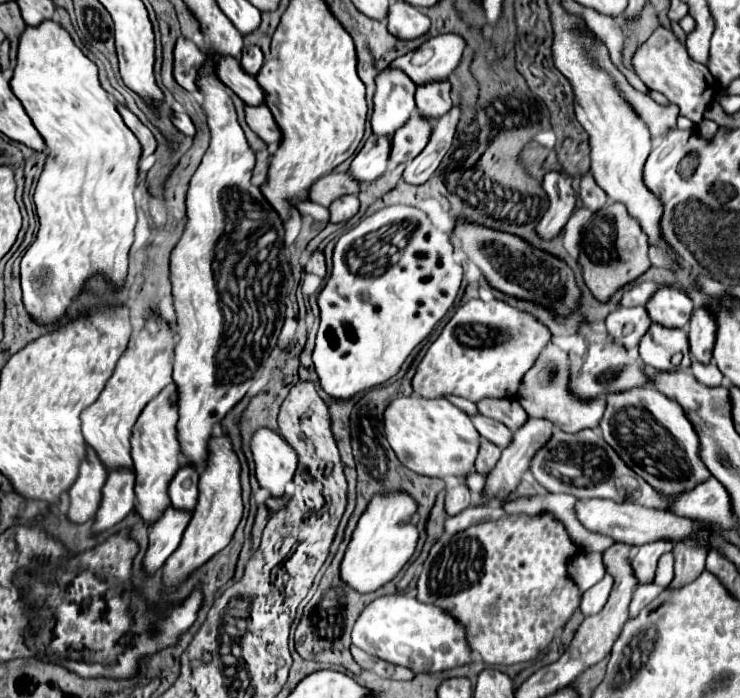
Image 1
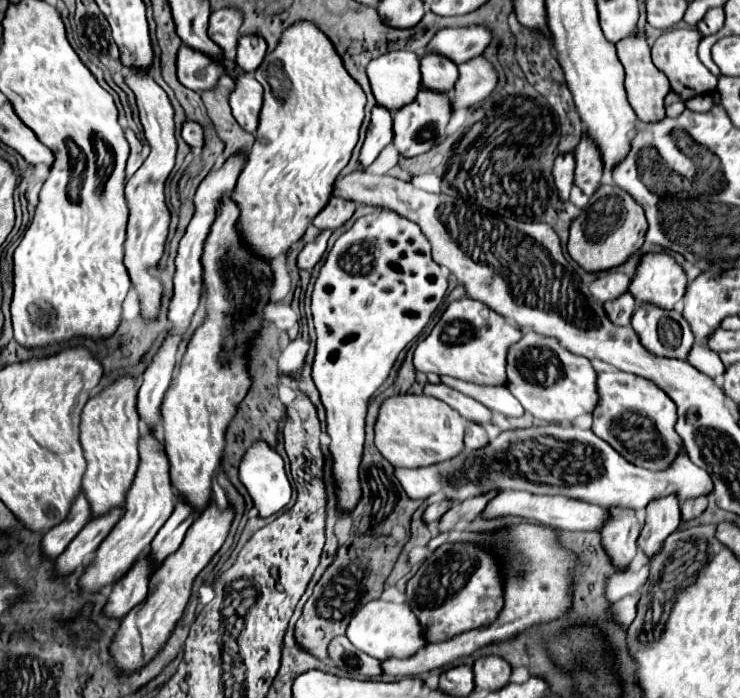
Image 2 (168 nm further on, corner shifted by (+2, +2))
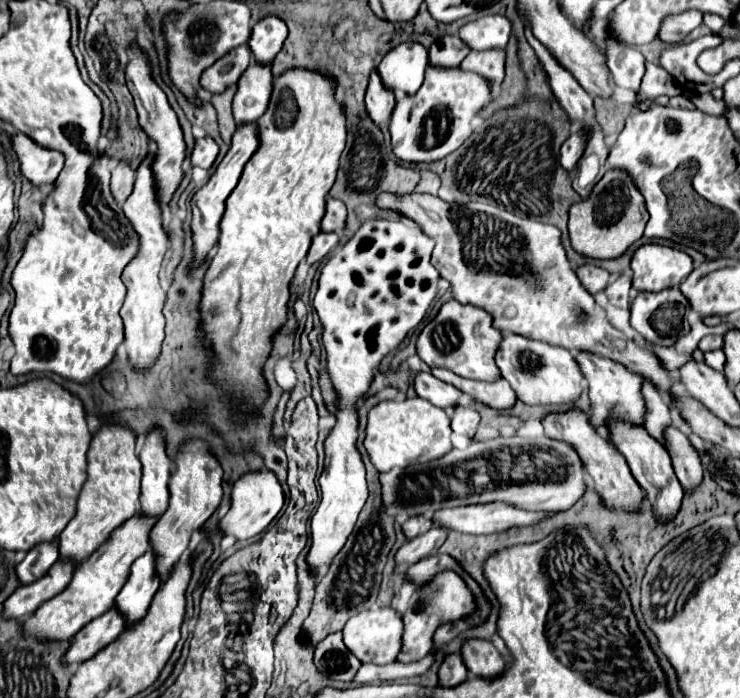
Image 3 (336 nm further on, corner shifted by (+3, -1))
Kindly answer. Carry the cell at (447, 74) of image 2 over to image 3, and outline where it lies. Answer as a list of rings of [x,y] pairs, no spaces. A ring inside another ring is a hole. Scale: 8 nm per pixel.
[[[455,34],[453,36],[441,36],[429,48],[429,62],[431,64],[443,64],[447,68],[457,68],[469,52],[471,52],[471,48],[459,36],[455,36]]]

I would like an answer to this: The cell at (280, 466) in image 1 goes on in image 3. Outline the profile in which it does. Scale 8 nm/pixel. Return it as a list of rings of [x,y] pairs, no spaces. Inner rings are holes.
[[[269,470],[249,472],[249,474],[241,476],[235,482],[233,494],[231,494],[231,508],[219,520],[219,532],[223,536],[233,536],[235,540],[249,540],[249,538],[261,534],[269,526],[269,522],[281,510],[283,502],[285,502],[285,496],[283,496],[281,484],[277,482],[277,478],[275,478],[273,472],[269,472]]]

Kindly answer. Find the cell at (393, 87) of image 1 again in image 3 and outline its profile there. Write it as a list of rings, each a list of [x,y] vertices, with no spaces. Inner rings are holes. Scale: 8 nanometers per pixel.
[[[405,42],[387,52],[379,64],[379,74],[387,88],[411,94],[423,84],[427,64],[427,48],[419,42]]]

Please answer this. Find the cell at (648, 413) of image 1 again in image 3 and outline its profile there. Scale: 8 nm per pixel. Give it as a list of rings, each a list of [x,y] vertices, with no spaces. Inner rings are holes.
[[[577,352],[575,356],[587,384],[589,384],[589,398],[593,404],[593,418],[591,424],[595,424],[595,428],[599,428],[605,436],[607,436],[607,428],[605,428],[605,420],[607,416],[619,416],[623,420],[635,420],[635,424],[643,424],[643,412],[645,412],[645,404],[643,404],[643,396],[641,396],[641,376],[635,372],[629,372],[623,364],[605,358],[601,354],[595,352]]]

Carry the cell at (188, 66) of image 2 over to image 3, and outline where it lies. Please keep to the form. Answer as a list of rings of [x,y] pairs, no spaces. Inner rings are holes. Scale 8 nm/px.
[[[247,44],[235,48],[231,54],[223,56],[223,60],[219,60],[213,68],[207,68],[207,72],[203,72],[201,86],[213,94],[223,92],[231,84],[237,84],[237,80],[247,70],[251,60],[253,60],[253,54]]]

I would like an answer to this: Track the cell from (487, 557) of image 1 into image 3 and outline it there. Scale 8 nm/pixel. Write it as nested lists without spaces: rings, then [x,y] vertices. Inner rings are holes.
[[[443,572],[439,574],[431,584],[423,588],[413,588],[409,610],[403,616],[403,638],[401,638],[401,652],[397,656],[397,662],[409,664],[409,662],[419,662],[421,658],[427,656],[427,652],[433,646],[433,632],[437,630],[439,624],[459,620],[463,616],[469,616],[475,610],[475,600],[465,582],[453,574],[453,572]]]

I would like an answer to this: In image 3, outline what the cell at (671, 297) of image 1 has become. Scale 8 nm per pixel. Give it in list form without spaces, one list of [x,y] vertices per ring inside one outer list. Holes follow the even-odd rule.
[[[645,244],[633,252],[633,288],[659,292],[659,288],[679,286],[693,270],[693,258],[677,248]]]

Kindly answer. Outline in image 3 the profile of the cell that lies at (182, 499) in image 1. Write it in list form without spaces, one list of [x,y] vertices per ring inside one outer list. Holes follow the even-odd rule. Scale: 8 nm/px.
[[[145,552],[133,562],[131,574],[115,600],[115,608],[123,616],[125,628],[131,628],[133,624],[145,618],[147,608],[151,606],[151,600],[159,590],[159,578],[153,570],[155,568],[153,560],[155,554]]]

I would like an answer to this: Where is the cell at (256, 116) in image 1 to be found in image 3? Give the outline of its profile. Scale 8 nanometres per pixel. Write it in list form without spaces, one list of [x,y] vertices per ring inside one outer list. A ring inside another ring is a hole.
[[[253,62],[251,68],[243,72],[233,98],[233,114],[237,124],[255,122],[259,116],[263,116],[271,98],[273,80],[271,64]]]

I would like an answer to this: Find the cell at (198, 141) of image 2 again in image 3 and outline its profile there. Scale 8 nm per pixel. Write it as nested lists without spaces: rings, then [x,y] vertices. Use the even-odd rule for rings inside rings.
[[[211,138],[197,140],[195,150],[193,150],[193,154],[191,154],[191,164],[209,170],[209,168],[213,166],[215,158],[217,158],[217,152],[219,152],[219,146],[217,146]]]

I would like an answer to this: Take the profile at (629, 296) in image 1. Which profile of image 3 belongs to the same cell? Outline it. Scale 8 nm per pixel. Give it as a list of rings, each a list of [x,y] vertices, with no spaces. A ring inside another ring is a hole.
[[[583,264],[583,266],[579,266],[577,268],[577,276],[579,276],[581,284],[585,286],[585,290],[589,294],[595,294],[595,292],[603,290],[609,284],[609,274],[603,268],[595,266],[595,264]]]

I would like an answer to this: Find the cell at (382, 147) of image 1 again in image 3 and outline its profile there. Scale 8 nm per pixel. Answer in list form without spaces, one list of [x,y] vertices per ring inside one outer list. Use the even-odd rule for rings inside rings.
[[[377,68],[371,70],[369,74],[369,86],[365,92],[365,104],[367,104],[367,112],[369,116],[377,122],[377,124],[385,124],[395,108],[395,94],[391,88],[387,88],[377,72]]]

